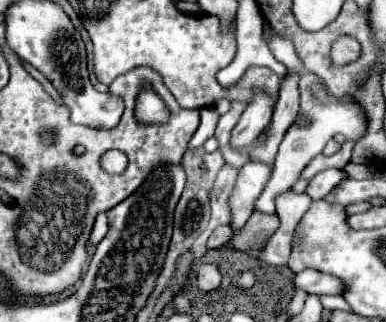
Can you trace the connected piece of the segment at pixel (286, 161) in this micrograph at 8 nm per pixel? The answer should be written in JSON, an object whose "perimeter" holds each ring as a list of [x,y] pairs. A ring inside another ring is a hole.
{"perimeter":[[[306,72],[300,76],[300,112],[310,116],[312,122],[310,122],[310,126],[292,124],[292,128],[286,132],[286,136],[280,144],[274,168],[272,168],[272,176],[270,176],[266,188],[262,190],[262,194],[258,196],[258,200],[254,204],[254,212],[274,214],[272,206],[274,206],[276,196],[290,190],[290,186],[298,180],[300,172],[306,168],[308,160],[312,160],[312,156],[320,154],[322,148],[326,146],[326,142],[334,138],[334,134],[344,134],[350,142],[358,142],[368,132],[368,116],[366,116],[364,108],[360,106],[360,102],[354,98],[336,98],[326,88],[324,80],[320,80],[312,72]]]}

